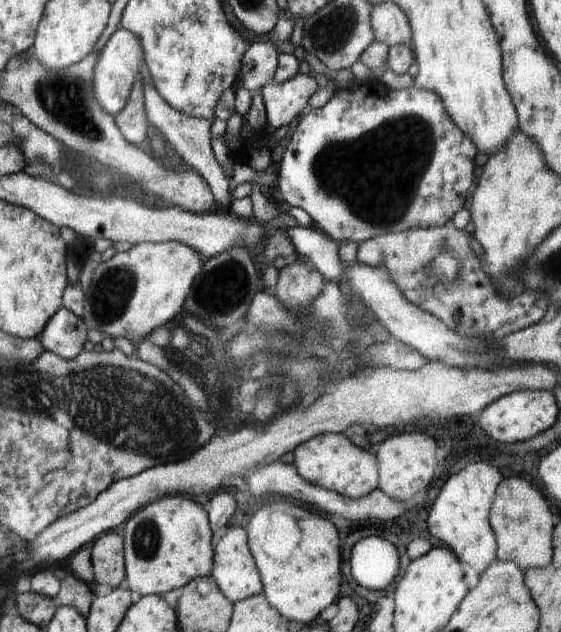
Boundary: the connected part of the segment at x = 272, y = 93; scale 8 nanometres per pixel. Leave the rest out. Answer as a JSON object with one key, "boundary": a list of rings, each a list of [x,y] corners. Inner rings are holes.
{"boundary":[[[301,71],[283,83],[266,83],[260,92],[266,109],[267,125],[277,130],[283,125],[296,123],[307,110],[309,98],[318,89],[316,77]]]}

